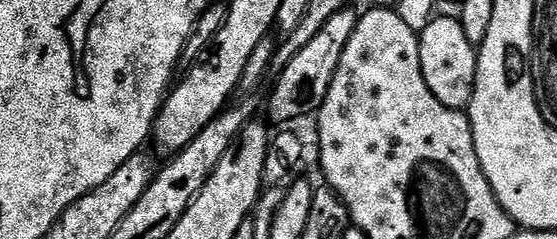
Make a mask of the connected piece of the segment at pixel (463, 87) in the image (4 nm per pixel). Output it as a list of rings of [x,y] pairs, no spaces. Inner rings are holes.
[[[434,17],[420,31],[419,38],[421,72],[431,93],[435,93],[435,97],[443,105],[454,109],[468,108],[469,99],[473,95],[473,78],[477,75],[478,48],[471,41],[467,41],[467,33],[463,33],[460,18]]]

